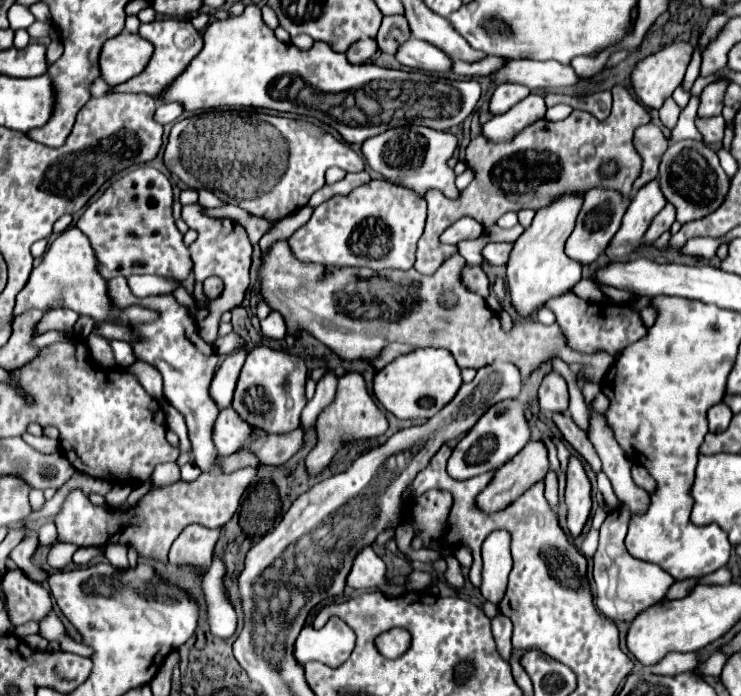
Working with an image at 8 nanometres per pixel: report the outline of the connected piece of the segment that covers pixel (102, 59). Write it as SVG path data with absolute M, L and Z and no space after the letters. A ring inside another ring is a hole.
M122 32L104 42L98 56L100 76L108 86L122 84L144 70L152 56L152 44L138 34Z

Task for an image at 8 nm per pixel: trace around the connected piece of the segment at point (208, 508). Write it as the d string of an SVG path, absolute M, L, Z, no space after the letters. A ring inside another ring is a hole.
M244 468L232 474L222 472L206 472L200 474L194 482L174 482L164 488L156 488L148 492L134 510L118 512L96 508L82 492L72 492L62 510L56 516L56 528L60 542L70 542L76 546L104 546L112 542L132 544L138 554L144 558L166 560L172 542L178 538L184 526L196 522L208 528L222 528L238 510L242 494L252 484L256 468Z

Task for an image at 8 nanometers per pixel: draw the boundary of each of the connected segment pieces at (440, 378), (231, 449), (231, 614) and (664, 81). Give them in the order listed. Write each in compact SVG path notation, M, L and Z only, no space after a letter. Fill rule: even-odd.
M420 348L406 356L396 358L374 378L374 394L380 404L392 412L396 418L432 418L438 410L442 410L462 386L460 368L454 362L452 354L444 348ZM430 398L430 402L422 402Z
M232 408L220 410L216 424L212 426L212 442L220 456L230 456L250 438L252 426L240 420L240 416Z
M214 558L204 578L204 592L208 602L208 620L212 634L220 638L230 638L236 630L236 612L232 610L222 590L222 576L224 576L224 564Z
M674 42L656 54L650 54L634 68L634 90L648 108L658 110L664 100L670 98L672 92L680 86L692 52L694 48L690 42Z

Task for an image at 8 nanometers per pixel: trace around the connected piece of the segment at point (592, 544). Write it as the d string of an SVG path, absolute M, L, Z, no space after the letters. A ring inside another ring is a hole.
M592 528L582 544L582 554L592 558L598 546L599 532Z

